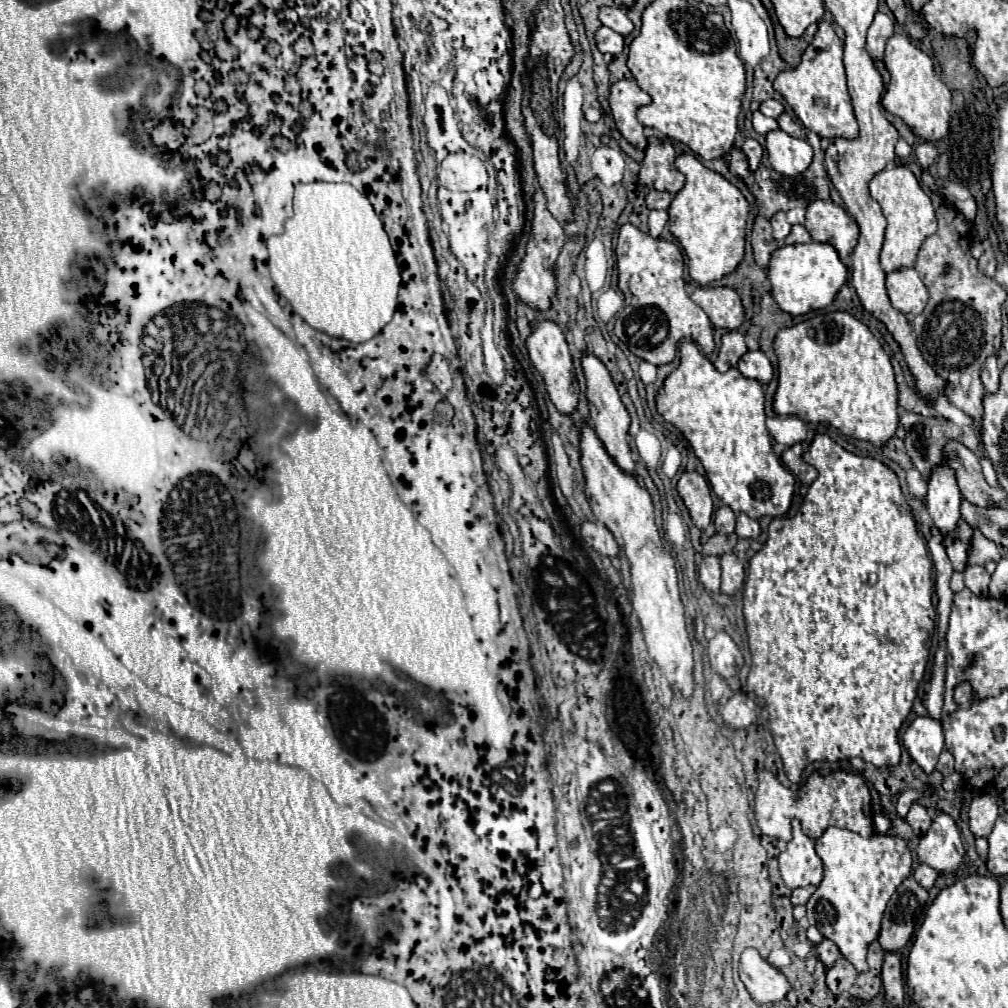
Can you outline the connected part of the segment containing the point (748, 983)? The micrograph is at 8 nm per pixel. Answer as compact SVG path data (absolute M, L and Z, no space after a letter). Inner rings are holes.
M752 947L742 951L738 975L758 1005L776 1003L790 991L788 979Z

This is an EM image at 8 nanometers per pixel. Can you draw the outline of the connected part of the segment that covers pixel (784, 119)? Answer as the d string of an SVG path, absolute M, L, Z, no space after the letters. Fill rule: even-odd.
M782 113L782 115L778 117L778 125L780 125L780 129L786 131L788 135L792 135L792 137L802 137L802 127L800 127L788 113Z

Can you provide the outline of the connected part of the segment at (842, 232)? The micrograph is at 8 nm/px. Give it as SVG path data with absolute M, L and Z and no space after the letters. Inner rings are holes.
M814 201L806 209L806 229L812 235L812 241L830 243L840 259L850 257L858 241L856 221L832 201Z

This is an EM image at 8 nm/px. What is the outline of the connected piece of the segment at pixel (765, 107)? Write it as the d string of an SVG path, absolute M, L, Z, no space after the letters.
M768 99L768 101L764 101L764 103L760 105L760 113L764 113L766 117L774 117L774 119L776 119L782 111L784 111L784 107L782 107L782 103L776 101L776 99Z

